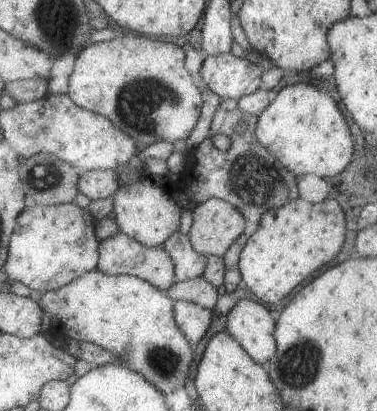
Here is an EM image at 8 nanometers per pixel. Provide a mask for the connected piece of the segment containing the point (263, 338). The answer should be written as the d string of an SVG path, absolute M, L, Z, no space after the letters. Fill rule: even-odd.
M242 299L226 316L225 329L229 330L254 360L265 363L277 353L275 329L279 313L280 310L269 309L263 303Z

